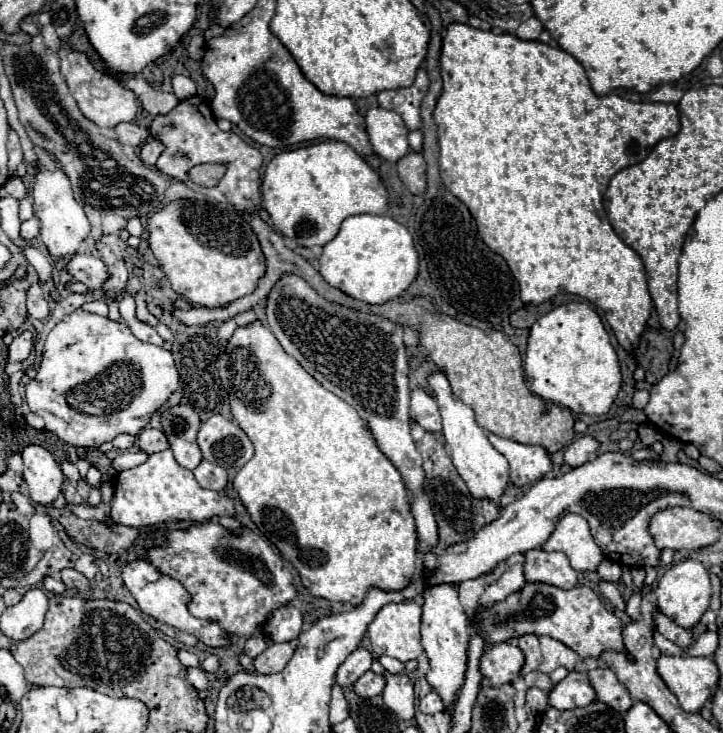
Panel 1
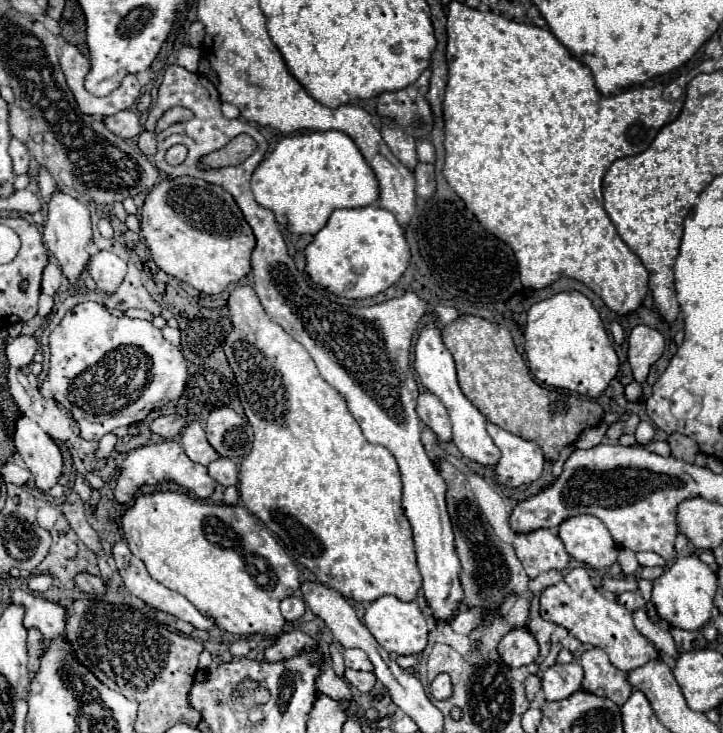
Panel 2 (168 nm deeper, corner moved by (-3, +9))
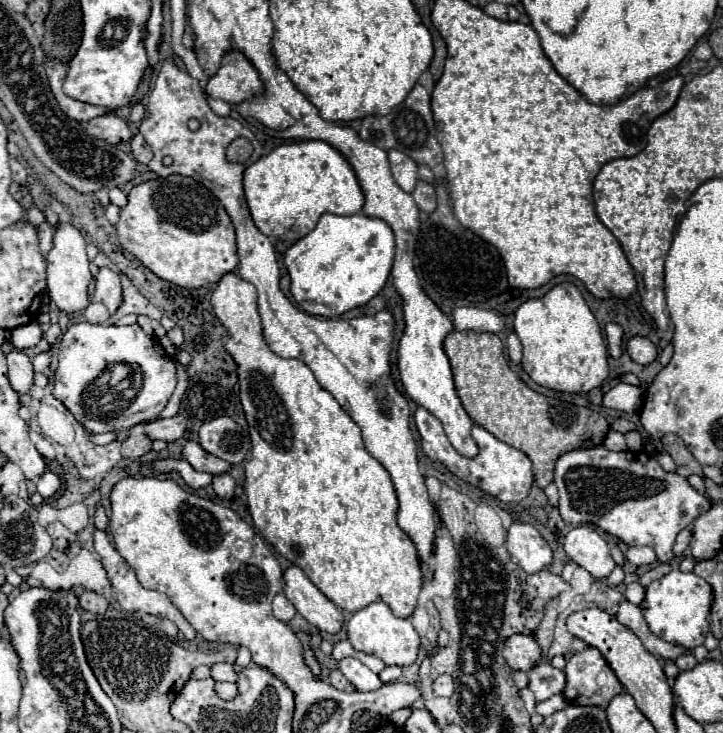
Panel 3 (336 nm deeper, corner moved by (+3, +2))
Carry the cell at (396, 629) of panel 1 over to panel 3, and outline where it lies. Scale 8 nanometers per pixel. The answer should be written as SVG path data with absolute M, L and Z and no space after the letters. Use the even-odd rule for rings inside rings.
M384 601L370 603L368 607L356 611L346 625L346 633L348 633L348 641L352 643L354 649L372 653L372 655L380 657L386 665L400 665L400 667L412 665L416 661L416 655L420 649L420 635L412 627L410 619L396 617Z

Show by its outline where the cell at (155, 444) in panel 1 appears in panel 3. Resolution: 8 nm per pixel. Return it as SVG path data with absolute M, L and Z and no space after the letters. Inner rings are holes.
M174 415L170 419L158 419L158 421L152 421L144 427L146 435L154 441L154 439L160 439L160 441L176 441L184 435L186 431L186 419L182 415Z

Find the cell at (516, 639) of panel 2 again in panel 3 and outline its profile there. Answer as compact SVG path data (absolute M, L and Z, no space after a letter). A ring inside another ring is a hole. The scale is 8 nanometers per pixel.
M512 635L504 643L504 659L512 671L530 671L540 661L540 647L532 635Z

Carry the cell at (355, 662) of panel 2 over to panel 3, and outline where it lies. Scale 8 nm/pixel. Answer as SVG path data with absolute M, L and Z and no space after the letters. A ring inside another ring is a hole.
M342 659L338 661L338 669L344 673L344 677L356 687L356 691L376 691L382 687L382 681L374 671L370 671L364 663L358 659Z

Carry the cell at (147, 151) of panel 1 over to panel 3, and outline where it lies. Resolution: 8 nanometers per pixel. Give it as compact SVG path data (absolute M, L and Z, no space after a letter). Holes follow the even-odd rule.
M140 133L132 137L132 141L130 141L130 149L132 149L132 155L136 157L138 163L144 163L144 165L146 165L146 163L152 159L152 149L148 147L146 139L144 139Z

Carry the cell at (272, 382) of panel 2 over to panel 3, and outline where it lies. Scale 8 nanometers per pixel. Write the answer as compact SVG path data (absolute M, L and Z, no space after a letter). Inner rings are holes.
M228 273L224 275L214 293L212 293L212 309L216 313L216 317L220 319L220 323L228 329L230 339L224 345L224 349L232 355L234 363L238 365L238 383L240 383L240 403L242 409L246 413L246 421L248 421L248 431L250 431L250 441L252 441L252 459L244 465L244 493L248 497L248 513L252 517L252 523L256 527L256 531L290 563L294 563L296 567L300 567L306 577L340 609L346 611L358 611L374 601L384 601L390 605L392 613L396 617L410 617L414 607L416 607L416 599L418 593L422 589L422 573L420 573L420 561L416 555L416 547L410 541L410 537L398 527L396 523L396 511L398 511L398 501L396 501L396 493L394 493L394 485L392 479L388 475L388 471L364 449L362 443L362 435L360 435L360 427L342 411L342 407L336 403L336 399L324 391L318 381L314 379L310 367L306 363L302 363L300 359L284 359L278 357L266 343L264 333L262 333L262 323L258 317L258 309L256 309L256 289L252 287L252 283L242 281L236 273Z

